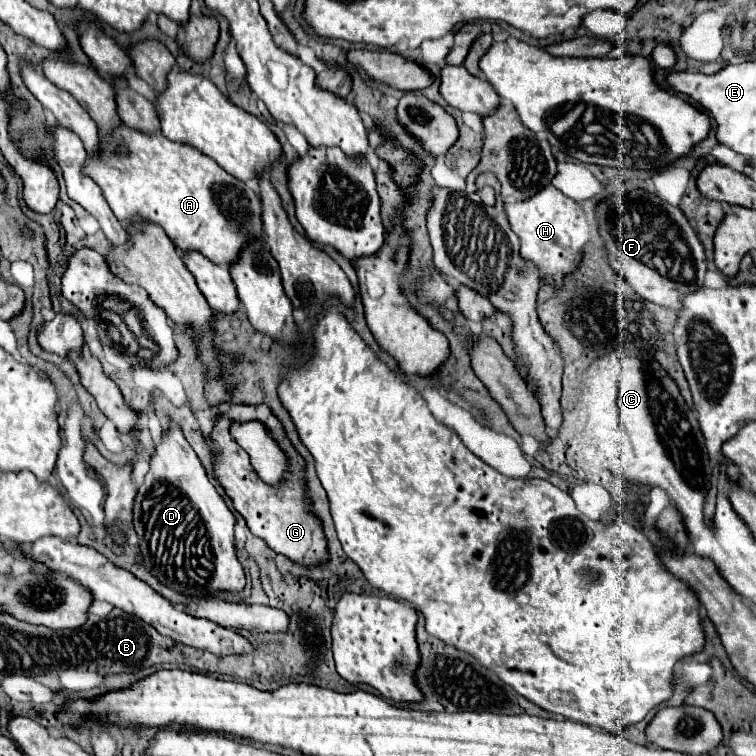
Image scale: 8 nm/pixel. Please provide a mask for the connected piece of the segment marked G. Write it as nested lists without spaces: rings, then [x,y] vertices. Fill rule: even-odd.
[[[233,404],[231,408],[223,410],[221,416],[217,418],[209,440],[211,440],[211,450],[217,454],[215,476],[221,482],[221,486],[225,488],[227,496],[231,496],[235,510],[247,520],[249,530],[255,536],[263,538],[271,550],[287,556],[289,560],[293,560],[301,566],[323,566],[323,564],[327,564],[329,548],[327,548],[323,524],[321,524],[319,516],[315,516],[311,512],[311,496],[307,492],[307,480],[305,480],[305,462],[299,456],[299,452],[295,450],[295,446],[291,444],[287,432],[283,432],[283,424],[279,424],[279,420],[271,412],[271,408],[267,408],[265,404],[257,404],[257,406],[237,406],[237,404]],[[233,420],[237,420],[237,422],[259,420],[273,432],[275,440],[287,452],[287,458],[291,462],[291,474],[287,476],[285,484],[269,486],[257,476],[257,472],[253,470],[253,466],[249,462],[249,454],[243,448],[239,448],[235,438],[229,434],[229,424]]]

